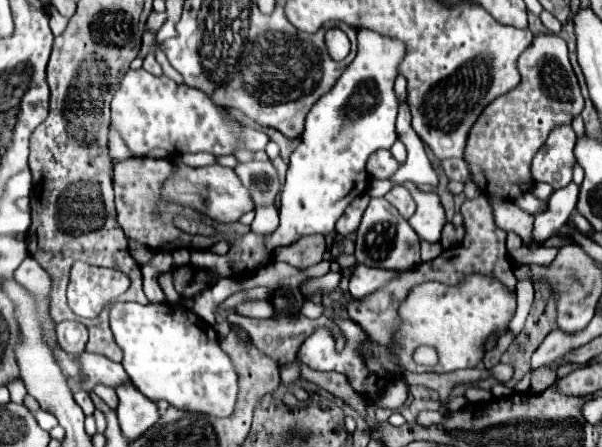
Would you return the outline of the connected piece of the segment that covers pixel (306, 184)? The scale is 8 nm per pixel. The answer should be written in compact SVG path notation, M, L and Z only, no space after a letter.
M360 30L358 36L370 36L370 48L358 46L356 58L306 116L306 128L302 134L304 140L300 138L300 146L290 158L286 182L280 192L278 230L268 238L248 232L240 240L232 240L230 254L224 258L210 250L192 250L192 266L216 268L220 278L248 274L266 266L276 246L292 244L306 234L332 232L346 206L366 192L368 156L380 148L390 148L398 138L394 128L398 114L394 80L406 54L406 44L372 30Z

